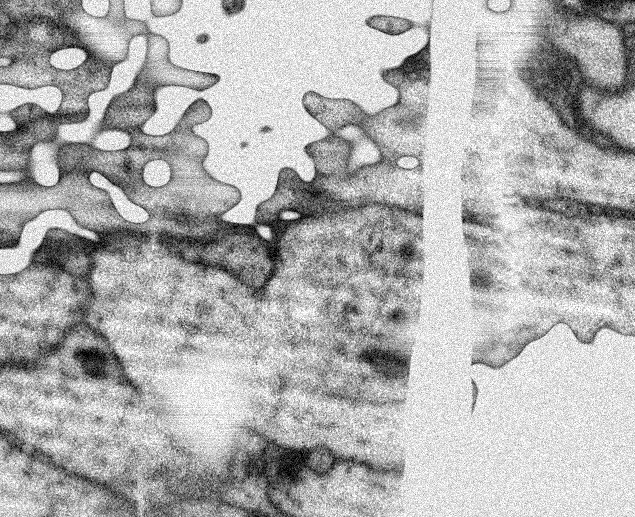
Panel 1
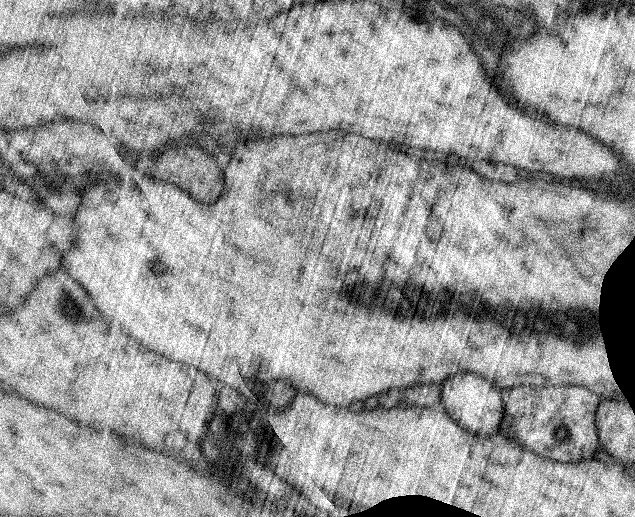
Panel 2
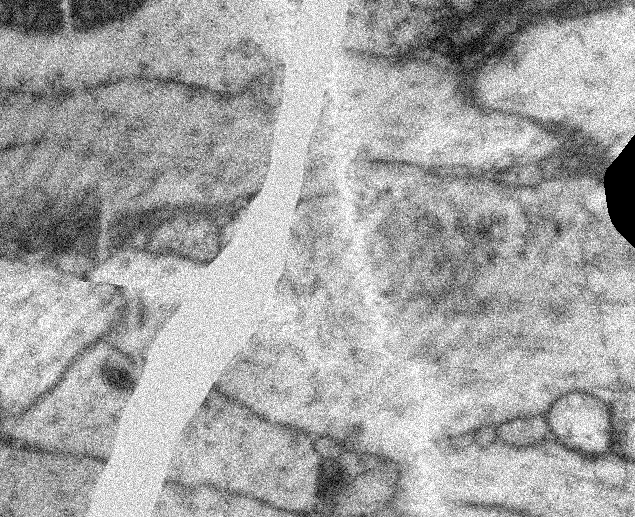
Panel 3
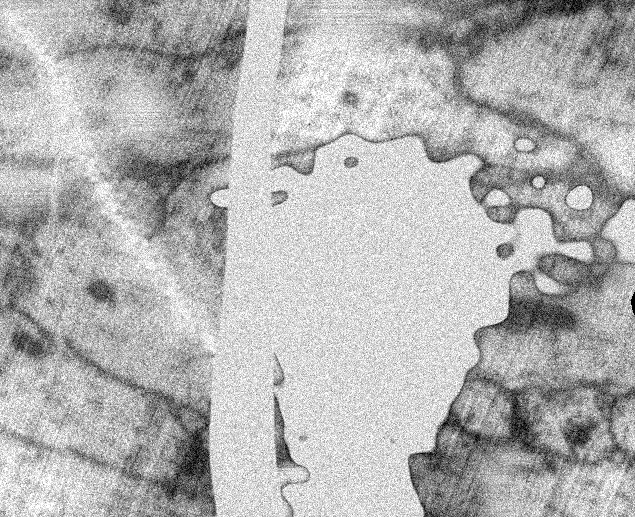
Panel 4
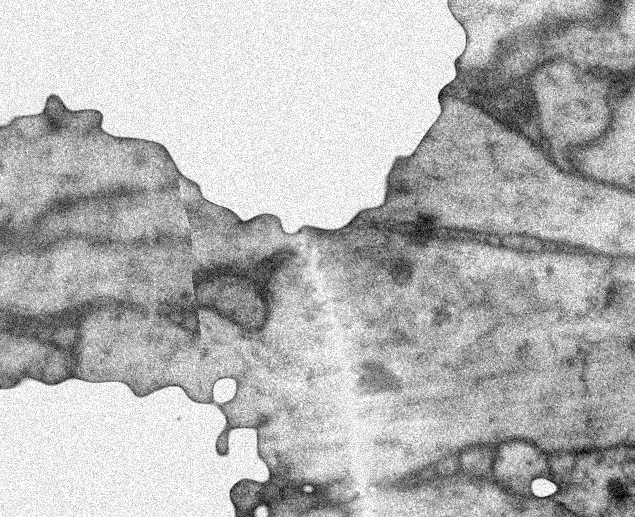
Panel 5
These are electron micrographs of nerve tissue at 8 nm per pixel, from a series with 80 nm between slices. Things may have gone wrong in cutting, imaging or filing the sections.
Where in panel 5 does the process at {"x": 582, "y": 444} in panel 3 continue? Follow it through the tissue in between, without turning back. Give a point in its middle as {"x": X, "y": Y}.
{"x": 524, "y": 468}

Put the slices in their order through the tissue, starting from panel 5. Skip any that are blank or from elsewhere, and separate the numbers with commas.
5, 1, 2, 4, 3

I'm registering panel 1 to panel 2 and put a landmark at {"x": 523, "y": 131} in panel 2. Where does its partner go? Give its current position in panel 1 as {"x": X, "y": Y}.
{"x": 589, "y": 168}

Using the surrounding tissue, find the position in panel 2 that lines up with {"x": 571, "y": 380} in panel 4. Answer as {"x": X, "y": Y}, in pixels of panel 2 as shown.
{"x": 556, "y": 383}

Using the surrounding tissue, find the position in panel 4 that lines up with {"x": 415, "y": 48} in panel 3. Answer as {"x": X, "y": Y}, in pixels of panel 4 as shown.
{"x": 382, "y": 34}

